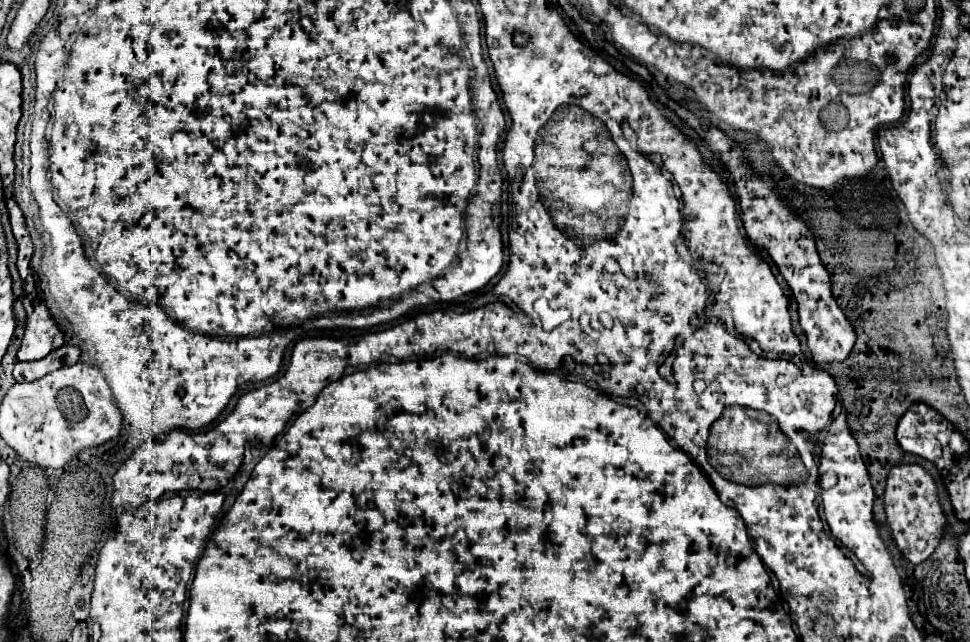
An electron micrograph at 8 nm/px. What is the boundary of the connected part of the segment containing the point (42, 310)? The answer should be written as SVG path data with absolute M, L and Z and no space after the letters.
M27 298L23 304L25 304L25 312L27 312L27 324L25 324L27 328L25 328L21 348L17 352L17 360L19 362L41 360L51 350L57 350L61 344L65 344L63 332L51 318L45 302L33 306Z

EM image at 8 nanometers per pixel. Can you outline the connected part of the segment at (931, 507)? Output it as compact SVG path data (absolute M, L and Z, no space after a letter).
M899 464L889 472L883 498L893 542L911 564L921 564L929 554L933 554L945 526L945 516L937 502L937 486L931 474L927 474L919 464Z

